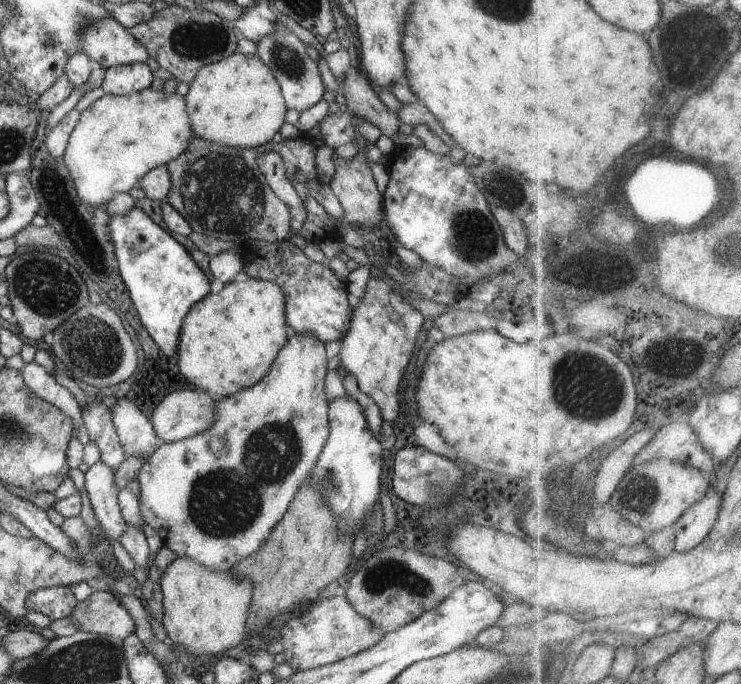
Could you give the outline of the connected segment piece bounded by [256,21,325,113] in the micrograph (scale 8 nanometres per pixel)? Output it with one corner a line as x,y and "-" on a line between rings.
278,21
278,30
258,40
256,47
258,48
257,58
272,70
280,86
287,109
301,113
322,100
325,87
318,63
308,56
305,44
286,24

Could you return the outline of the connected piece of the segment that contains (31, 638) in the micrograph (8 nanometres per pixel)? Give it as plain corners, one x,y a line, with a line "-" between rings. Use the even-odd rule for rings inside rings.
28,630
4,631
2,634
2,650
8,652
8,656
13,661
40,654
48,646
48,642
40,634
28,632

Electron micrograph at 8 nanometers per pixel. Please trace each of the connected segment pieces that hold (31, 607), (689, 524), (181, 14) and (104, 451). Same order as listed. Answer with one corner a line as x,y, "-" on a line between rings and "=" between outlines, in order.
58,586
30,592
25,606
27,611
40,612
53,622
72,616
78,601
72,592
72,586
=
714,486
702,502
696,502
675,525
677,551
690,552
698,548
714,530
724,504
724,494
=
176,4
155,12
148,22
136,24
129,32
146,48
149,57
154,58
161,68
179,82
192,83
200,68
216,63
238,50
239,36
234,30
234,23
226,22
205,9
187,10
=
90,395
88,408
81,411
81,418
90,441
100,450
100,461
110,468
118,468
127,457
118,439
110,408

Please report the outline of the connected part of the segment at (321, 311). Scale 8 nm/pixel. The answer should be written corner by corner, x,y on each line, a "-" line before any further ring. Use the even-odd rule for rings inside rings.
240,241
241,246
235,251
242,258
242,272
248,274
249,278
274,282
282,288
282,292
286,292
286,324
296,333
312,334
324,344
334,343
339,347
337,340
342,340
350,328
350,316
355,300
330,268
307,258
300,248
290,241
278,242
275,252
272,252
272,244
268,242

